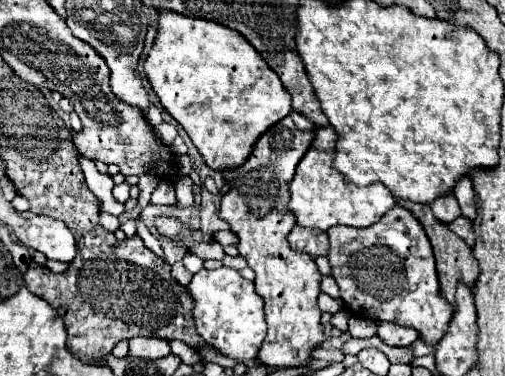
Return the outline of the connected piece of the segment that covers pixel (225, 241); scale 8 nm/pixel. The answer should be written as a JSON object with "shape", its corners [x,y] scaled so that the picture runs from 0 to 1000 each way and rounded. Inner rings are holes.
{"shape":[[[432,612],[432,617],[424,617],[424,638],[440,654],[451,654],[451,649],[467,649],[471,628],[459,612]]]}

